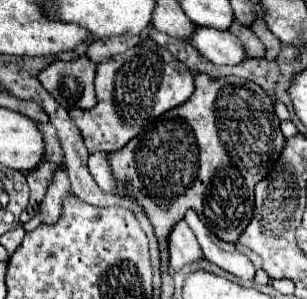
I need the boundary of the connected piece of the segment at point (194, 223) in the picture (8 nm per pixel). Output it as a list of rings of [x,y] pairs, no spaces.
[[[188,210],[184,220],[188,222],[188,226],[192,228],[192,232],[196,234],[200,246],[202,246],[202,252],[204,256],[216,264],[218,268],[238,276],[238,278],[244,278],[244,280],[254,280],[254,274],[256,274],[256,268],[254,264],[234,246],[234,244],[228,244],[220,238],[216,238],[202,222],[200,218],[196,216],[194,210]]]

